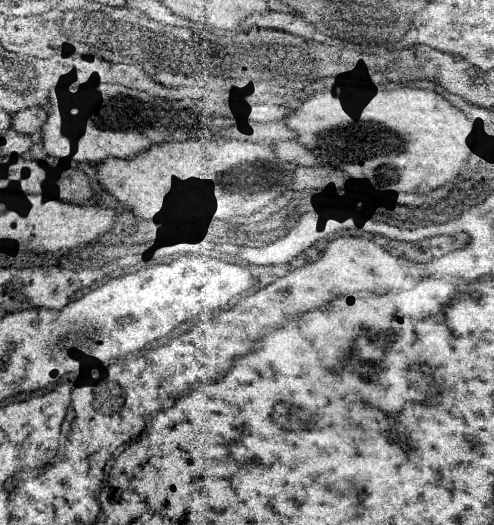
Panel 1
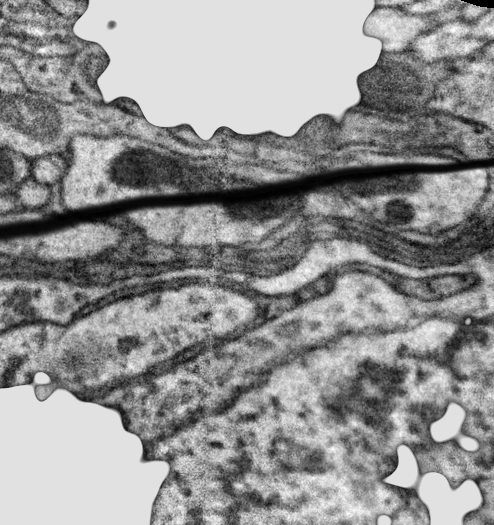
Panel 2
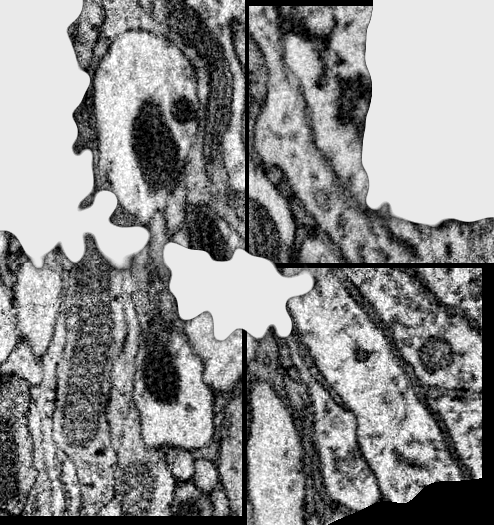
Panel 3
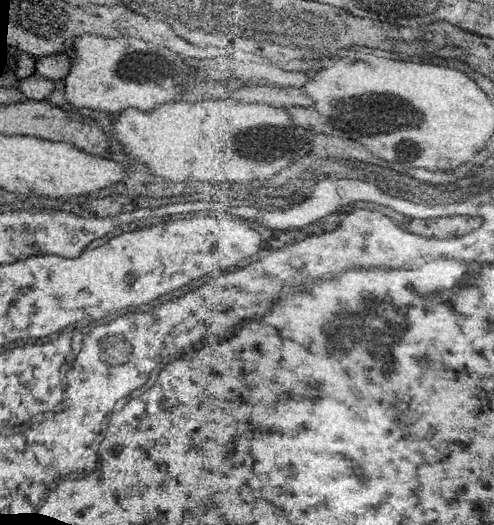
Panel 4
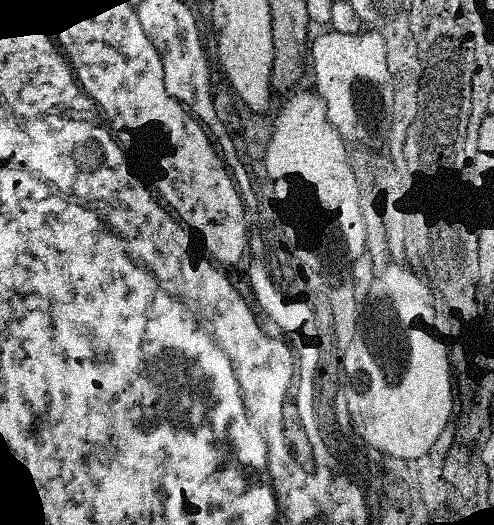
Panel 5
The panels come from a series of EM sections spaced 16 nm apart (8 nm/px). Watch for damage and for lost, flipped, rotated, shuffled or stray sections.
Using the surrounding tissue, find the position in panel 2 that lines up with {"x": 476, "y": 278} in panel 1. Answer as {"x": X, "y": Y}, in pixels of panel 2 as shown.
{"x": 482, "y": 318}

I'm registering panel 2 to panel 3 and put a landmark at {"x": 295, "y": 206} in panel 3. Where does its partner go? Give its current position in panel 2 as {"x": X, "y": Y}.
{"x": 288, "y": 300}

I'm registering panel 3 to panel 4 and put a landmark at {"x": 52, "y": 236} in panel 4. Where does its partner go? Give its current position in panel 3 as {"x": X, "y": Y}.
{"x": 339, "y": 440}

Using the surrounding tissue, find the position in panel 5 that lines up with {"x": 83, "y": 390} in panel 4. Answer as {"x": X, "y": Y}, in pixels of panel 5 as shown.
{"x": 41, "y": 135}

